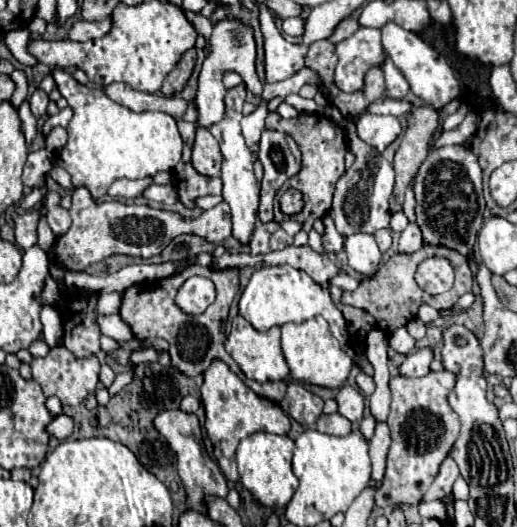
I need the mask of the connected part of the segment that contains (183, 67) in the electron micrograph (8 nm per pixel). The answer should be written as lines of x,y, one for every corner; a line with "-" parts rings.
195,48
187,50
183,54
183,58
179,60
177,68
165,78
163,88
161,88
163,96
175,96
175,94
179,94
185,88
191,72
193,72
193,66
195,66

